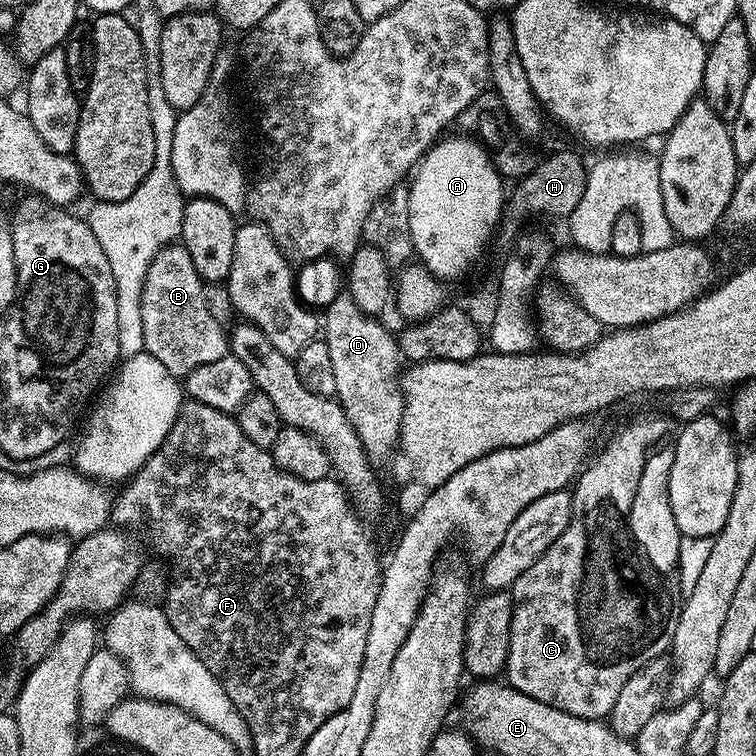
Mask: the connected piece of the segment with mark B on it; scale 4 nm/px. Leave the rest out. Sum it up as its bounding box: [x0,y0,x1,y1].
[142,242,230,378]

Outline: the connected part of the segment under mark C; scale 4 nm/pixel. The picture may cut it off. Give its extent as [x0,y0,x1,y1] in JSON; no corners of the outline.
[507,416,682,721]

